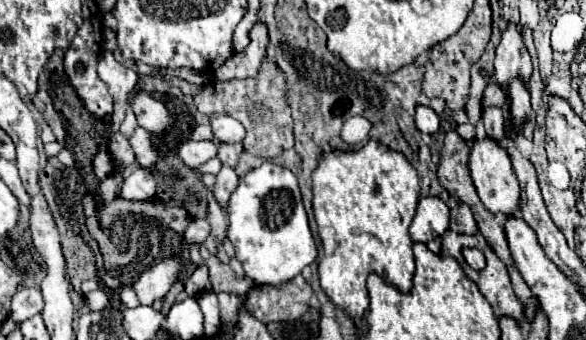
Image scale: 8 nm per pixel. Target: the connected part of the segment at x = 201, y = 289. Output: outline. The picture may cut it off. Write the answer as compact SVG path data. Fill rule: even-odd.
M207 267L195 269L195 273L185 283L185 291L189 297L199 297L201 293L205 293L209 289L211 289L211 283L209 283L209 275L207 275Z

